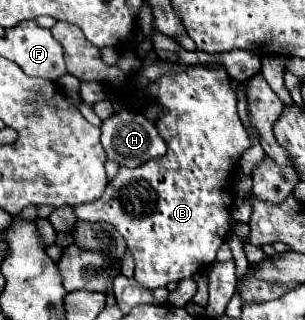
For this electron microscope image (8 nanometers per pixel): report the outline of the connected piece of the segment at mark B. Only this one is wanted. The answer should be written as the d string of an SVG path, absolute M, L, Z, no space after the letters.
M56 22L56 26L50 32L64 48L68 74L84 82L102 84L104 88L114 92L112 96L116 100L126 100L140 106L162 106L162 114L156 120L156 128L168 146L164 156L152 158L140 168L120 168L116 178L108 182L104 194L96 202L88 202L84 206L74 208L76 216L88 222L108 222L124 236L136 262L134 280L148 290L156 290L160 286L166 286L168 282L190 278L196 272L208 268L216 260L218 248L230 234L230 208L235 198L235 189L230 189L234 181L230 180L236 175L240 156L252 146L252 138L248 136L246 128L242 126L236 114L236 94L232 90L226 70L208 69L200 65L188 67L182 73L172 76L160 76L154 82L142 76L128 76L118 66L104 64L100 58L100 50L94 44L90 44L84 38L82 30L74 24Z

